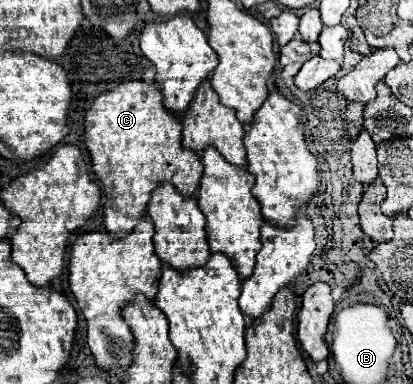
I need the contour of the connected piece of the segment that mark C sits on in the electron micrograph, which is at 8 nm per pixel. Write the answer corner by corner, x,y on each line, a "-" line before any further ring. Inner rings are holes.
129,78
119,82
113,90
99,94
89,112
85,114
85,144
91,154
91,164
95,176
103,184
103,214
105,230
111,236
123,236
133,230
139,216
145,214
149,194
159,182
171,182
183,194
195,194
199,178
203,174
203,164
193,150
181,144
181,120
177,114
169,112
163,104
163,94
157,82
145,82
139,78

